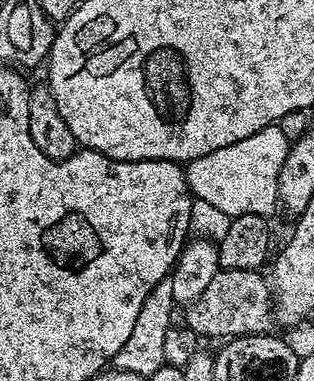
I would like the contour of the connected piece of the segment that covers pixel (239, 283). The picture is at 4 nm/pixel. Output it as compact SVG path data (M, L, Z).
M258 270L219 271L198 300L185 309L184 324L200 338L206 336L261 336L275 327L272 288Z

